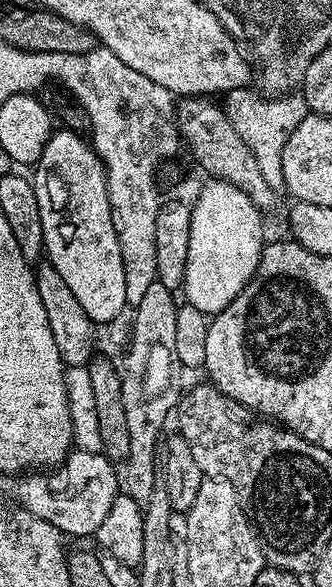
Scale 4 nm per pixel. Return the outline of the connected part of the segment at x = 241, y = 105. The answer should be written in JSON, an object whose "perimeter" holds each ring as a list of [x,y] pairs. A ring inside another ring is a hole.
{"perimeter":[[[237,87],[225,92],[222,108],[232,129],[235,129],[240,139],[252,150],[260,173],[263,174],[268,187],[272,188],[275,193],[280,193],[285,190],[286,186],[282,171],[284,145],[287,144],[290,134],[295,131],[296,125],[306,119],[308,114],[306,102],[301,92],[298,91],[270,98],[266,95],[260,97],[254,90],[255,88],[252,87]]]}

